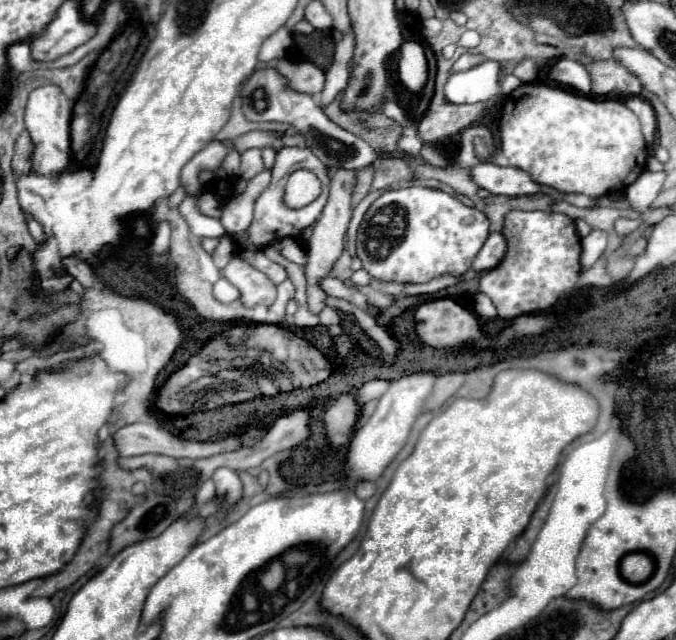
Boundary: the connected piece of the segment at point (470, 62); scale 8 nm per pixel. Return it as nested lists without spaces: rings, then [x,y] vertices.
[[[465,53],[465,55],[461,55],[461,57],[459,57],[459,59],[453,63],[453,67],[451,67],[451,73],[457,73],[457,71],[467,71],[467,69],[471,69],[471,67],[479,65],[483,59],[485,59],[483,55]]]

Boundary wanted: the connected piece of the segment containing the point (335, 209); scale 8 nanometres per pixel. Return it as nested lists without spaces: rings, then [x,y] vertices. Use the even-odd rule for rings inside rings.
[[[337,169],[333,173],[333,179],[331,179],[331,195],[329,195],[329,201],[327,205],[323,207],[323,213],[321,217],[315,221],[313,225],[313,233],[309,237],[309,259],[307,259],[307,265],[305,265],[305,275],[307,275],[307,299],[309,299],[309,309],[313,313],[321,313],[323,307],[325,307],[325,293],[319,289],[317,281],[327,277],[329,269],[333,267],[333,263],[339,259],[341,251],[343,251],[343,239],[345,239],[345,233],[347,233],[347,227],[349,227],[349,219],[351,219],[351,191],[355,187],[355,171],[341,171]]]

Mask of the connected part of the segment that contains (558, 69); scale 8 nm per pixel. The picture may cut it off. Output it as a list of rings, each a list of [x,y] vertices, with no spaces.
[[[561,57],[551,69],[549,69],[549,79],[569,85],[581,93],[591,93],[591,77],[587,73],[587,69],[573,59]]]

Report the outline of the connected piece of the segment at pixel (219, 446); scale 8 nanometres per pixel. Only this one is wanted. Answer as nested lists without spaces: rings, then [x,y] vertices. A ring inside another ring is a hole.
[[[139,421],[139,423],[133,423],[133,425],[127,425],[123,429],[119,429],[115,433],[115,445],[119,449],[119,453],[123,457],[135,457],[135,455],[145,455],[145,453],[155,453],[155,455],[169,455],[169,457],[175,457],[175,459],[181,459],[181,457],[189,457],[189,459],[201,459],[201,457],[211,457],[215,453],[223,453],[223,451],[235,451],[239,447],[247,447],[247,445],[255,445],[261,437],[265,435],[263,429],[251,429],[243,435],[233,435],[233,437],[227,437],[223,441],[207,441],[207,443],[197,443],[197,441],[187,441],[183,437],[177,437],[173,435],[171,431],[163,429],[163,427],[157,427],[153,421]]]

